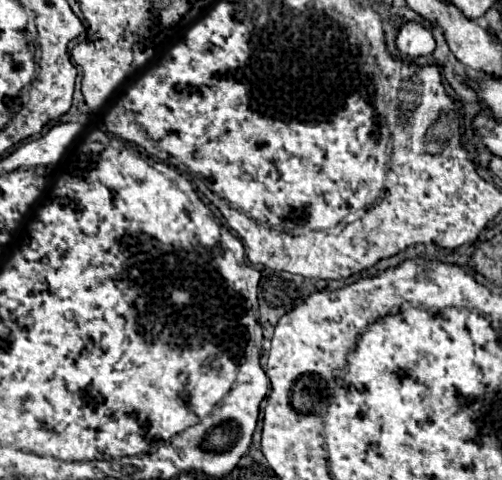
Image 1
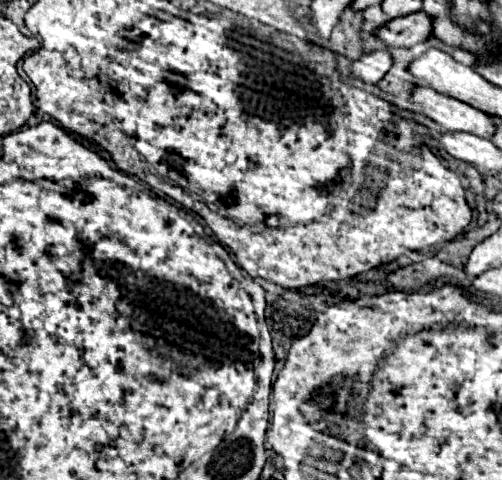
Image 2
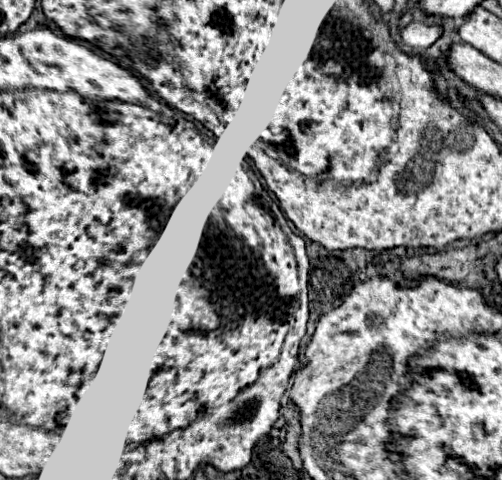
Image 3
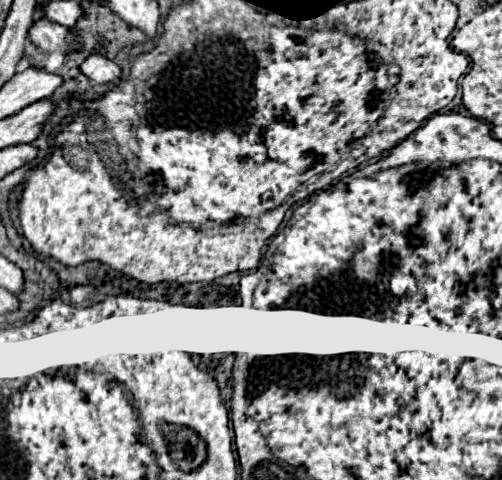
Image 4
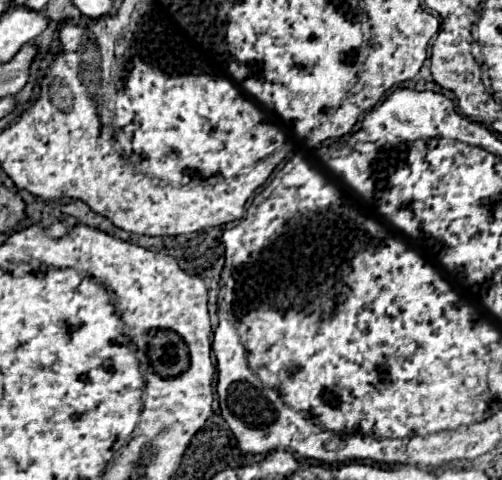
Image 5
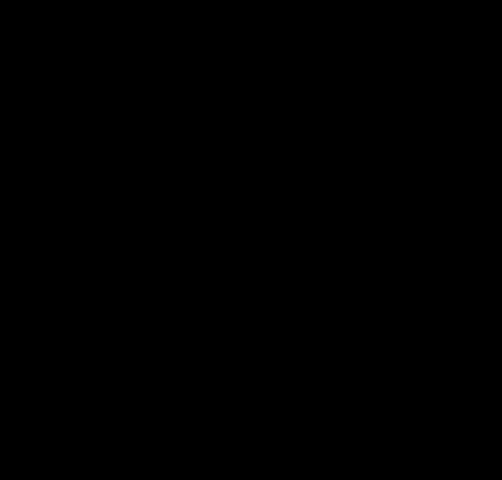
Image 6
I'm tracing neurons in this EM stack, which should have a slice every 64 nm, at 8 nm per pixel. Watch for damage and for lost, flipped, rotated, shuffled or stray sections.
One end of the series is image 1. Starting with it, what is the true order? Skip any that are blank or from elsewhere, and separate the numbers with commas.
1, 5, 4, 2, 3

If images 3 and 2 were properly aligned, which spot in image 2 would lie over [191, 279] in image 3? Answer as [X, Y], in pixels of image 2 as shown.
[135, 329]

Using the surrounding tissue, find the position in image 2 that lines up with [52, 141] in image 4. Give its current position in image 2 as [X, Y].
[434, 139]

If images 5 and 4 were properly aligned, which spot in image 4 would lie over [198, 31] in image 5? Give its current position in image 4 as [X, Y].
[227, 78]

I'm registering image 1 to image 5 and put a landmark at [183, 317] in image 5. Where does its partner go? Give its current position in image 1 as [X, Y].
[297, 357]

